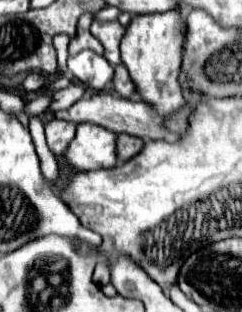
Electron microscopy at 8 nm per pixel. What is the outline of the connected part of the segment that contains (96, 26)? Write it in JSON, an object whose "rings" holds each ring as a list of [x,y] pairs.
{"rings":[[[94,20],[90,26],[90,32],[94,38],[100,40],[100,44],[104,46],[104,56],[106,60],[116,66],[120,64],[120,50],[118,50],[118,42],[124,36],[124,28],[114,20],[114,22],[102,22],[102,20]]]}

